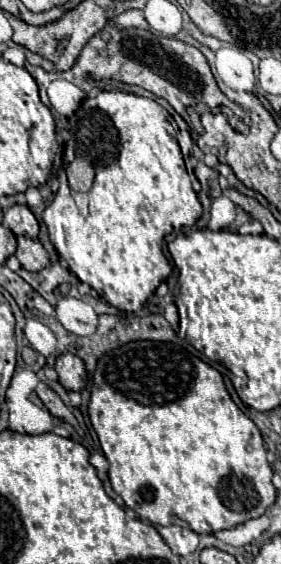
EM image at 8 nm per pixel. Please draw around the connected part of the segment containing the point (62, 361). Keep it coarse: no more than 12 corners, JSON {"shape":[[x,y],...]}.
{"shape":[[71,352],[57,356],[55,370],[65,390],[81,392],[87,370]]}

